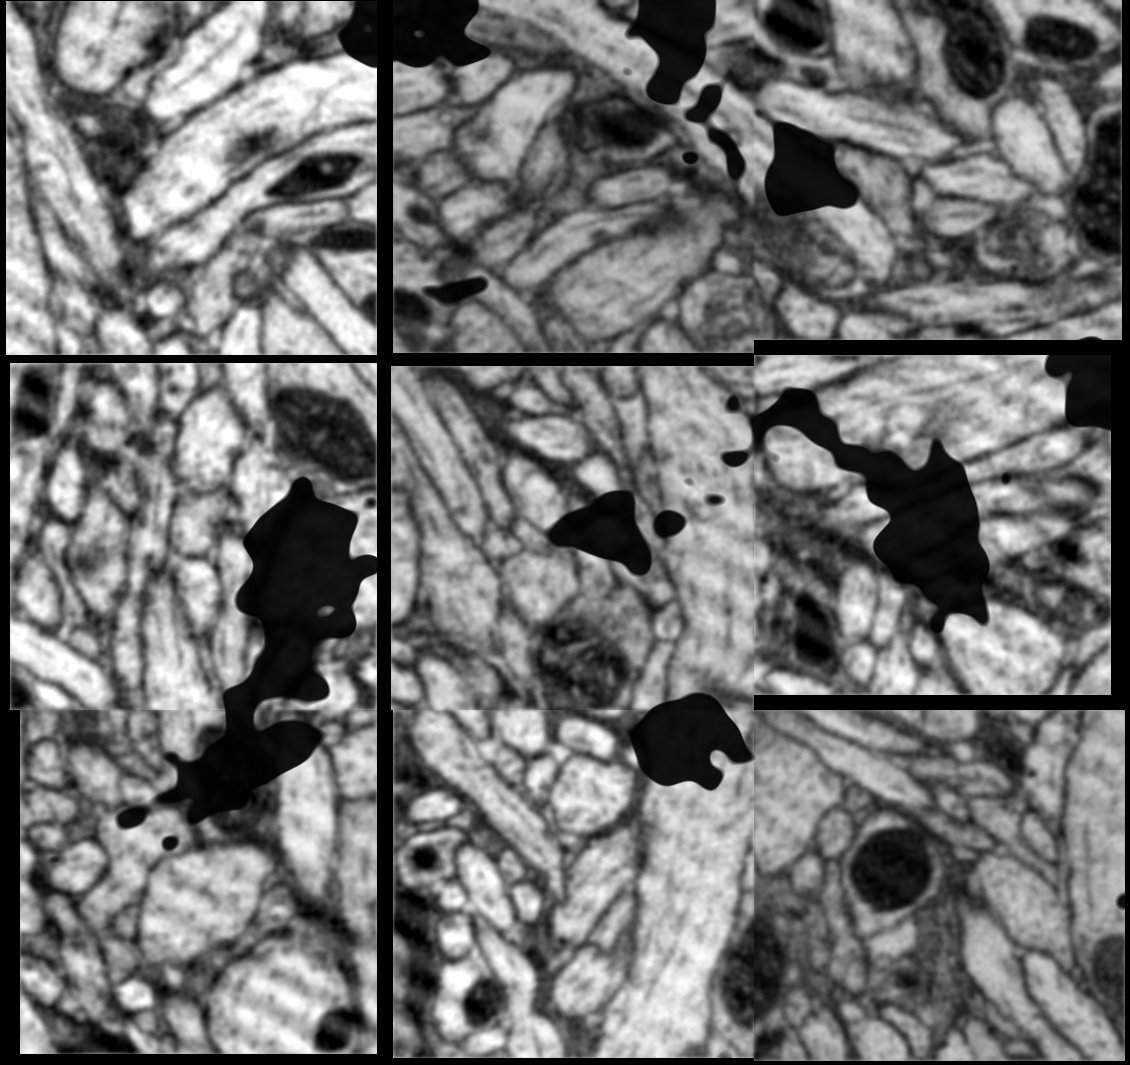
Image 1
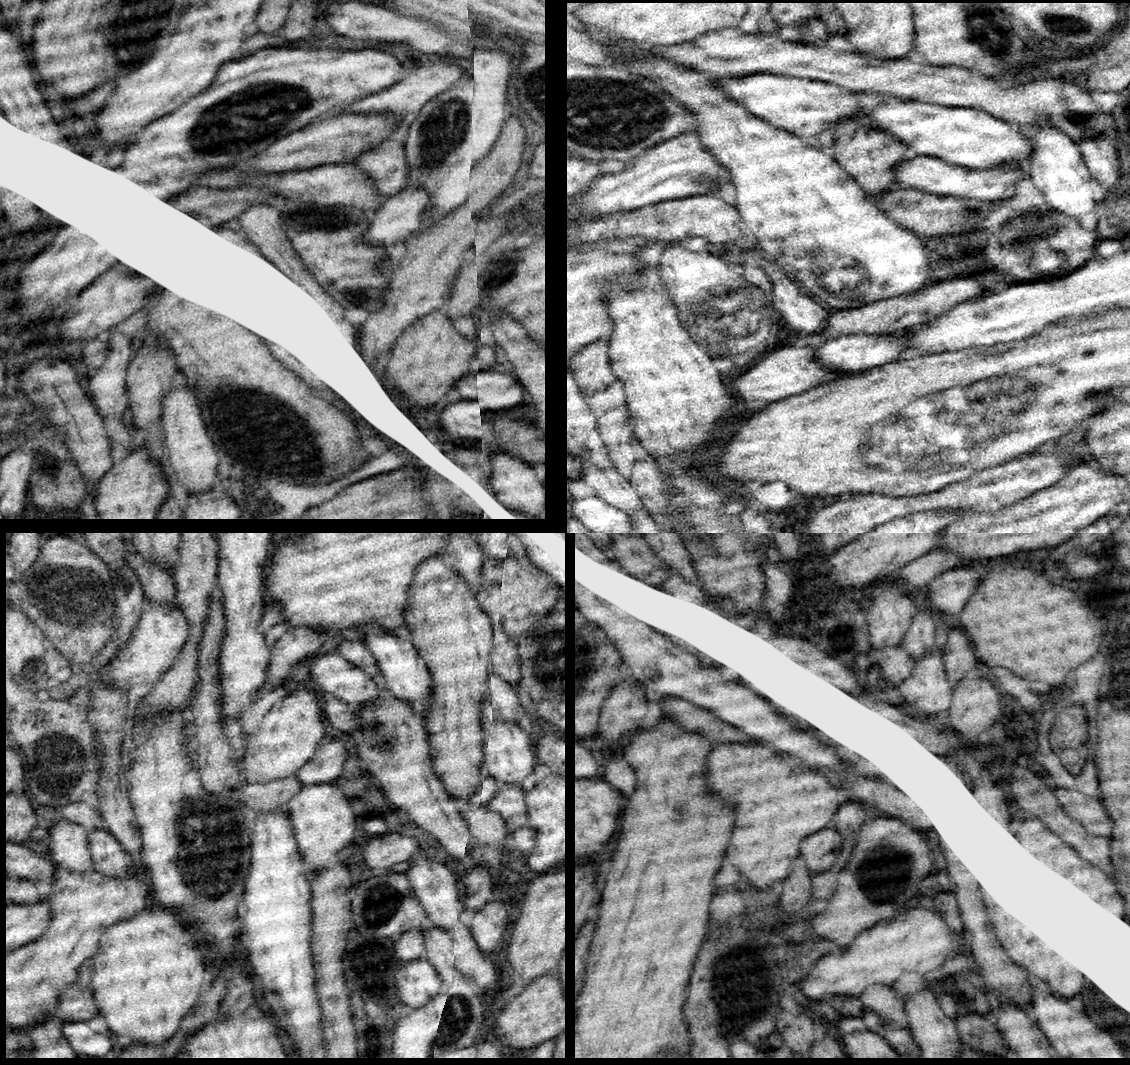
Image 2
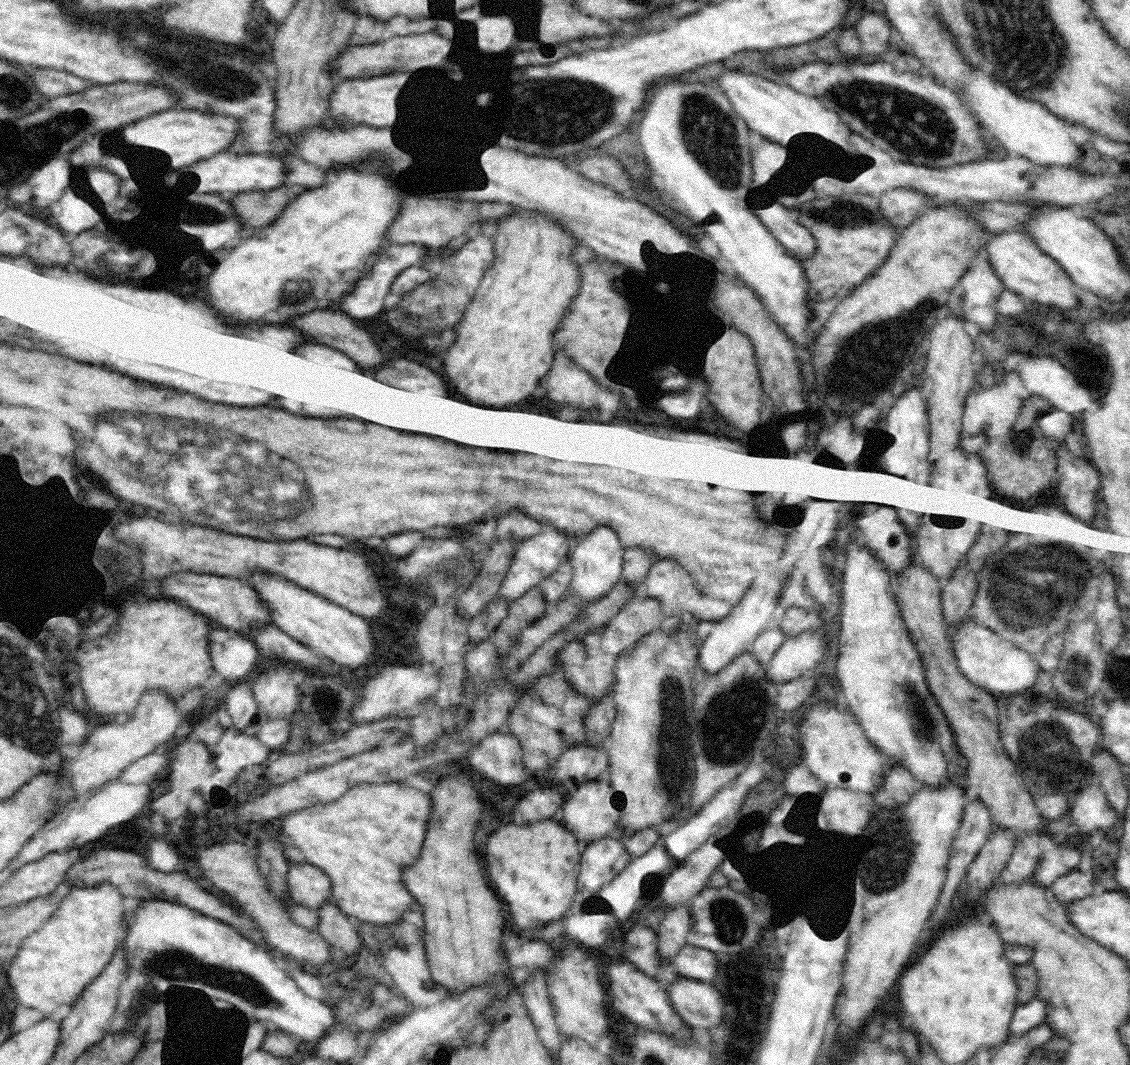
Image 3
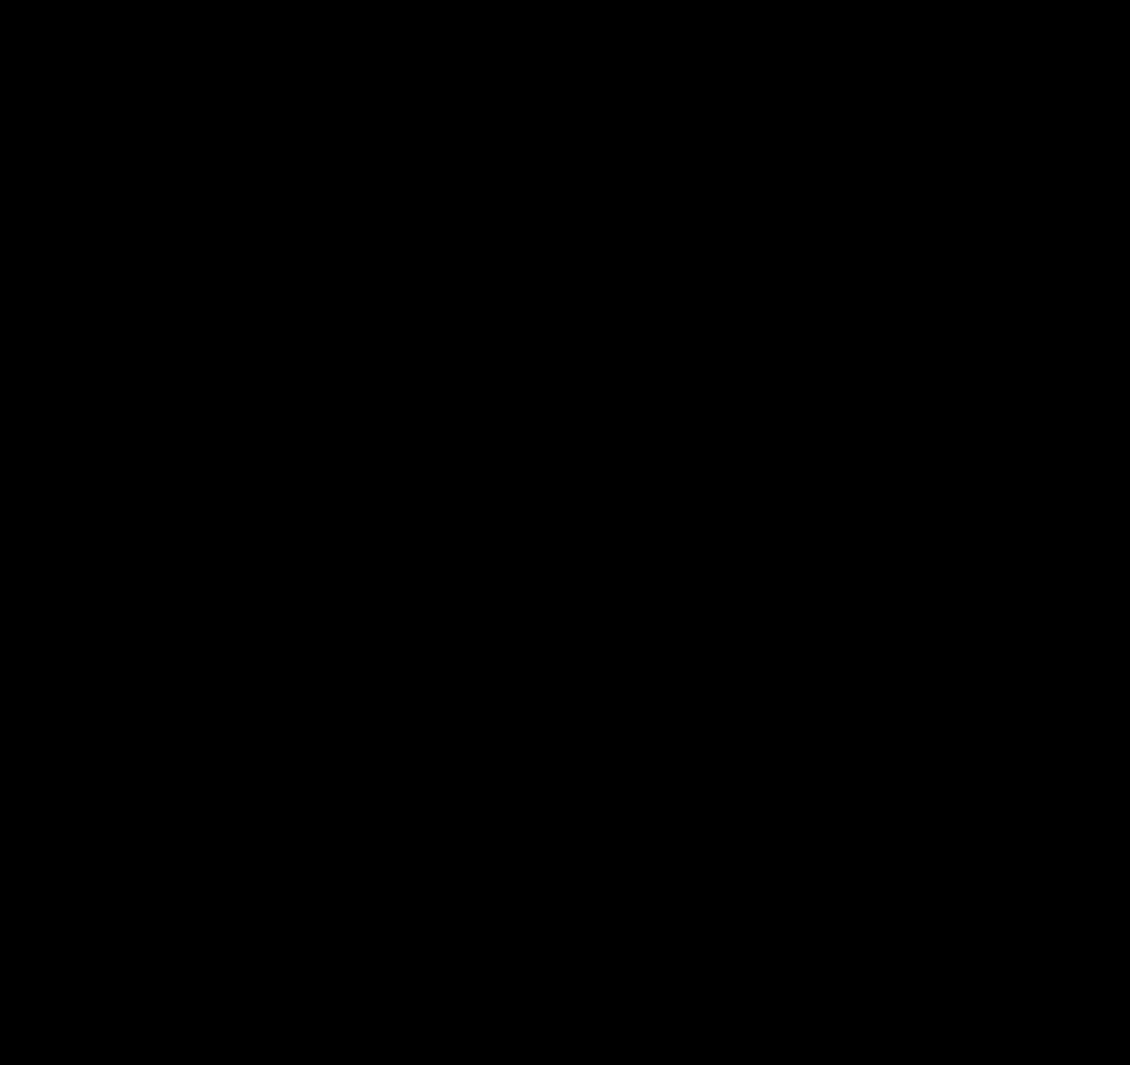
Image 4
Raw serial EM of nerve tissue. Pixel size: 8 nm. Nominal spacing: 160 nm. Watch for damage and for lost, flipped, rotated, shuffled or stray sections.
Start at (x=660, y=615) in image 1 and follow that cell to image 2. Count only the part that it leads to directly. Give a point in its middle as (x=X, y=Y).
(x=685, y=594)

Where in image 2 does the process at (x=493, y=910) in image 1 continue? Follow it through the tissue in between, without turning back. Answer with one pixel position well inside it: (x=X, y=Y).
(x=436, y=886)

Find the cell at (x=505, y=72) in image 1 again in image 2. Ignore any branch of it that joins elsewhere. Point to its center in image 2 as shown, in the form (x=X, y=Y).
(x=406, y=100)

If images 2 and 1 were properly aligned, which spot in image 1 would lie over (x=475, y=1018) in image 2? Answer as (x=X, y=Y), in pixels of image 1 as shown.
(x=501, y=1011)

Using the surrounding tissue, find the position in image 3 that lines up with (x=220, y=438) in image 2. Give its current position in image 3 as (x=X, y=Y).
(x=883, y=385)

